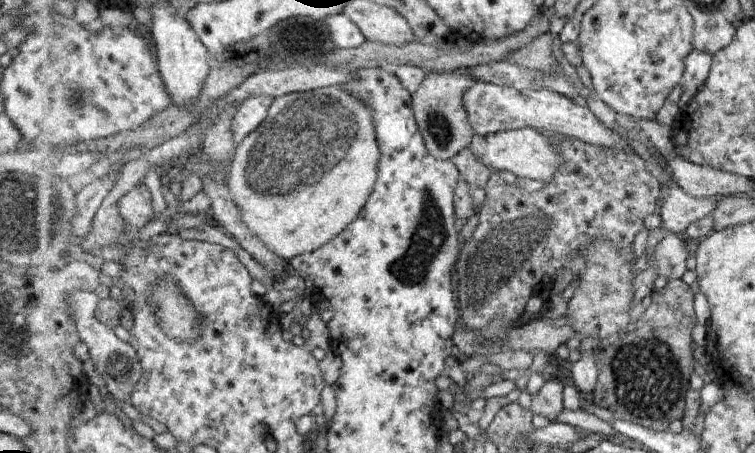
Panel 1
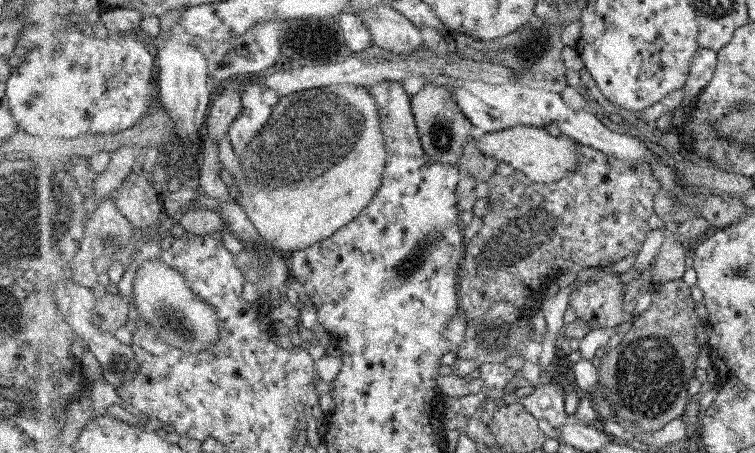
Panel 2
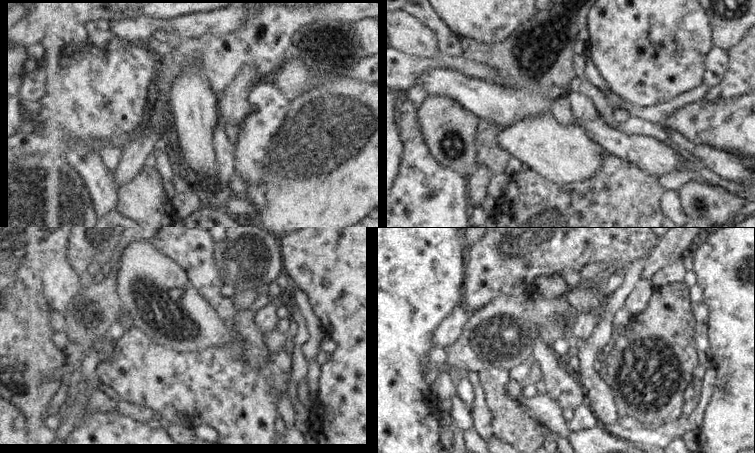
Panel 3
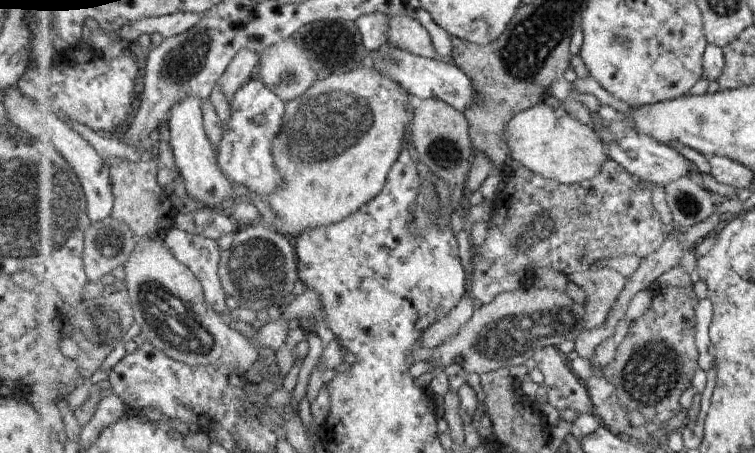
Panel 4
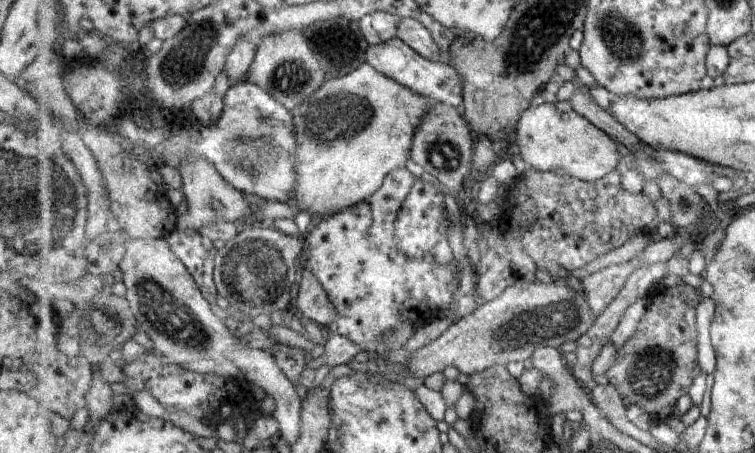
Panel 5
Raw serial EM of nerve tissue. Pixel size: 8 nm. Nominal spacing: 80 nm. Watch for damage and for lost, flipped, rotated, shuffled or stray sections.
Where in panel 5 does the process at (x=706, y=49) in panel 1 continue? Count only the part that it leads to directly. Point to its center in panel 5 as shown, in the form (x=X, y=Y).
(x=729, y=19)

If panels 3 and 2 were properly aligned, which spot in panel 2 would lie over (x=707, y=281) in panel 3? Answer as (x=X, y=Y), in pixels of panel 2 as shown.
(x=709, y=280)

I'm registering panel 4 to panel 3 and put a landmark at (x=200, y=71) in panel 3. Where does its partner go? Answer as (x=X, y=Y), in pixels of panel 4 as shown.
(x=192, y=69)

